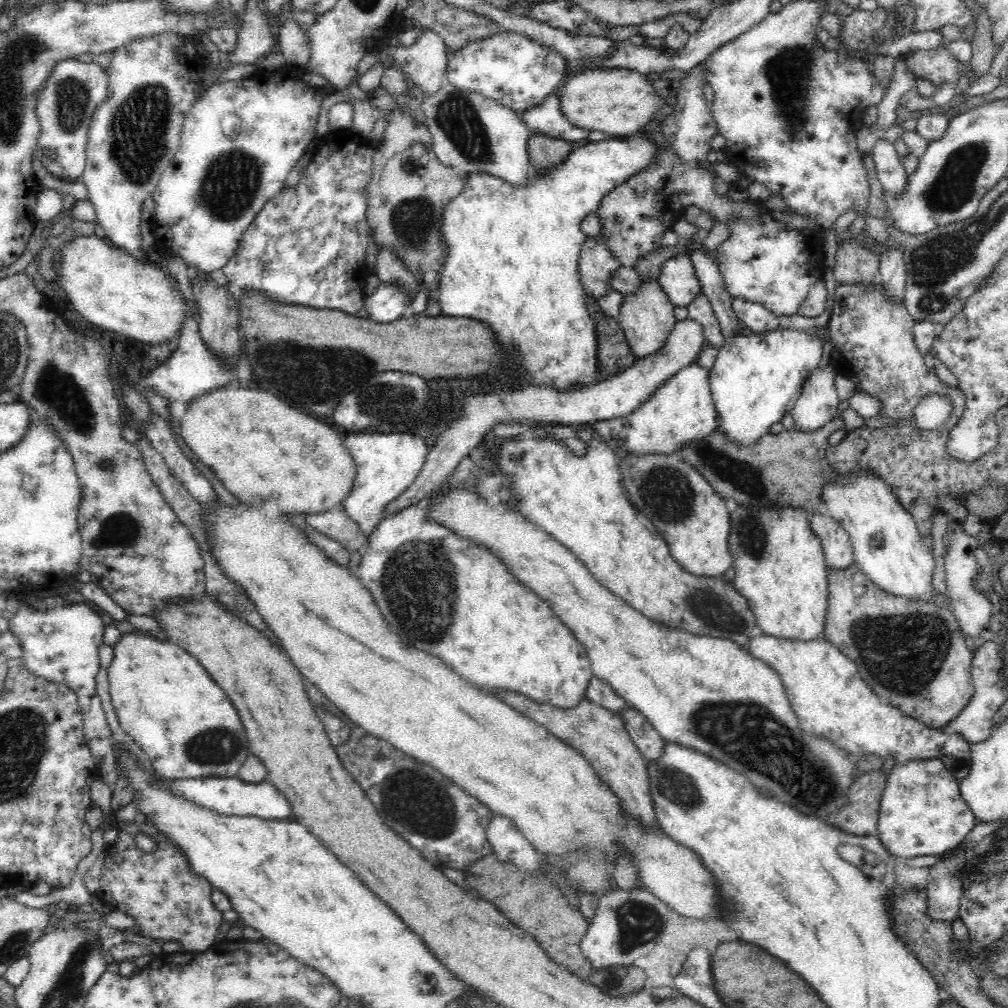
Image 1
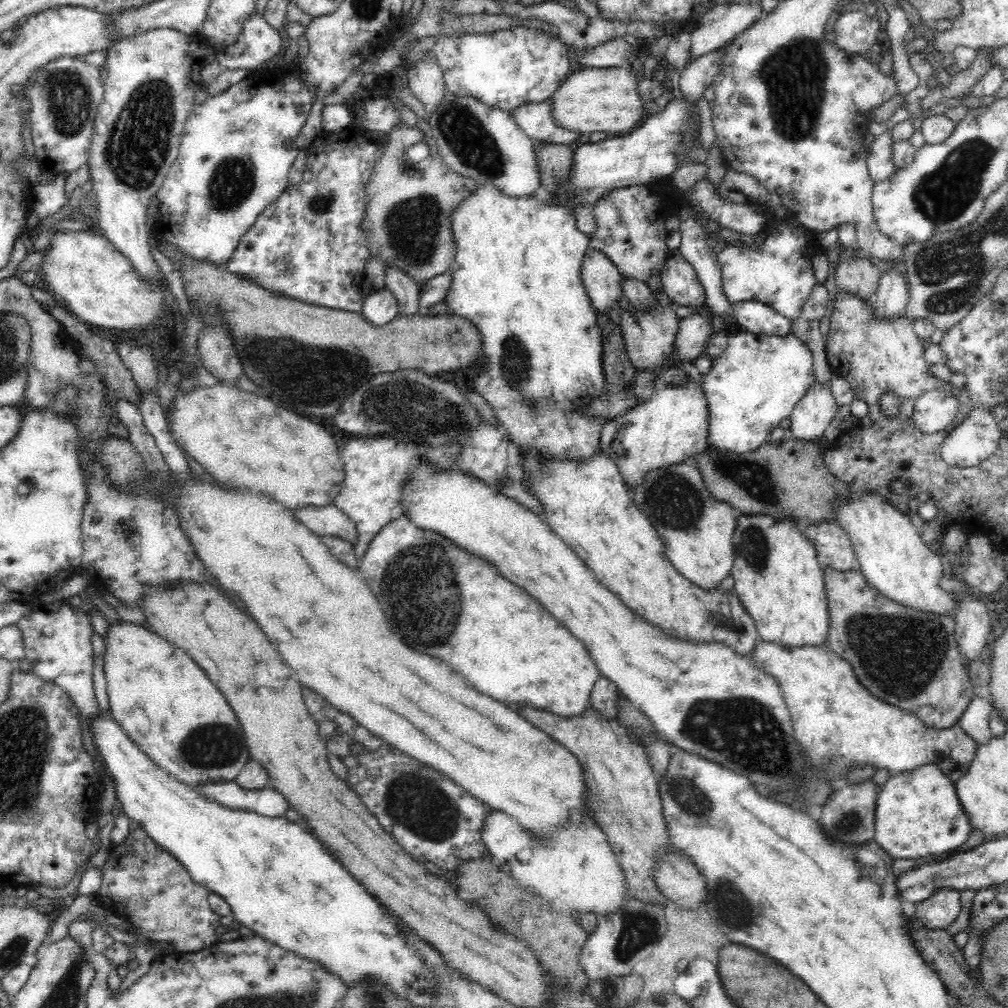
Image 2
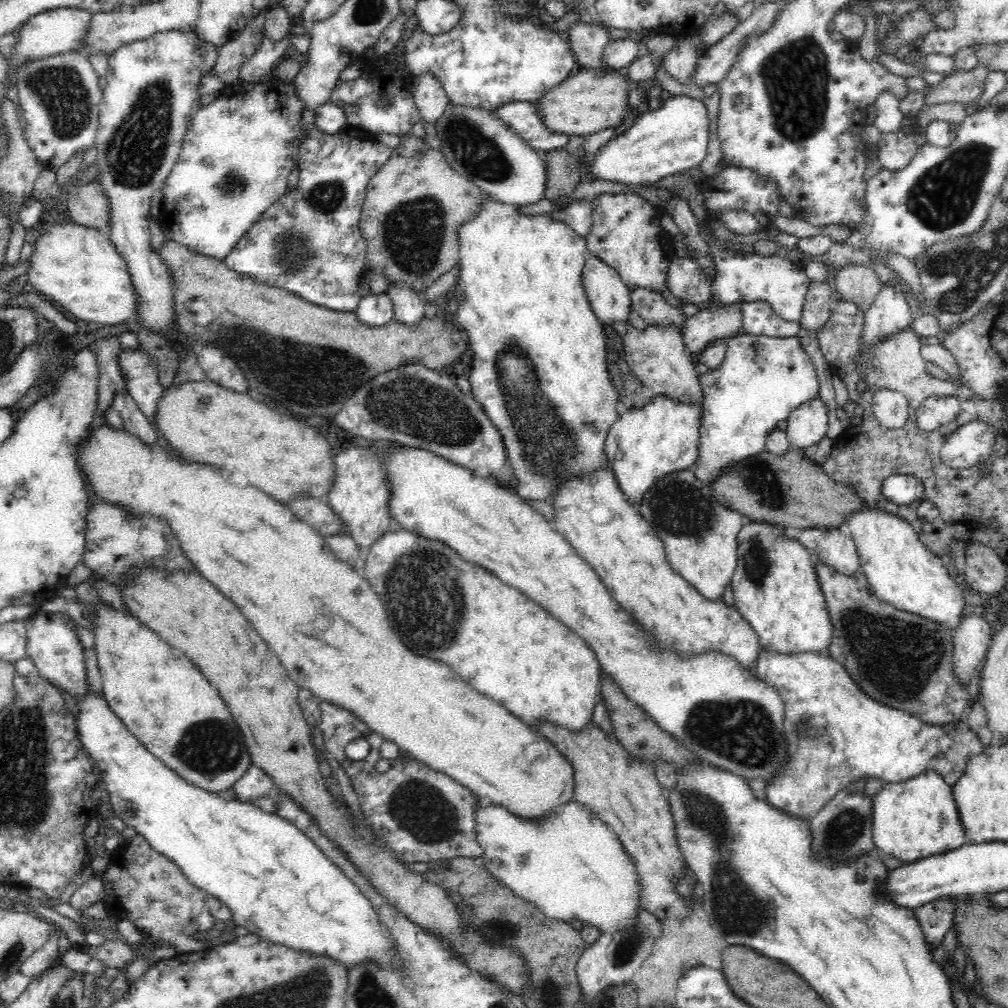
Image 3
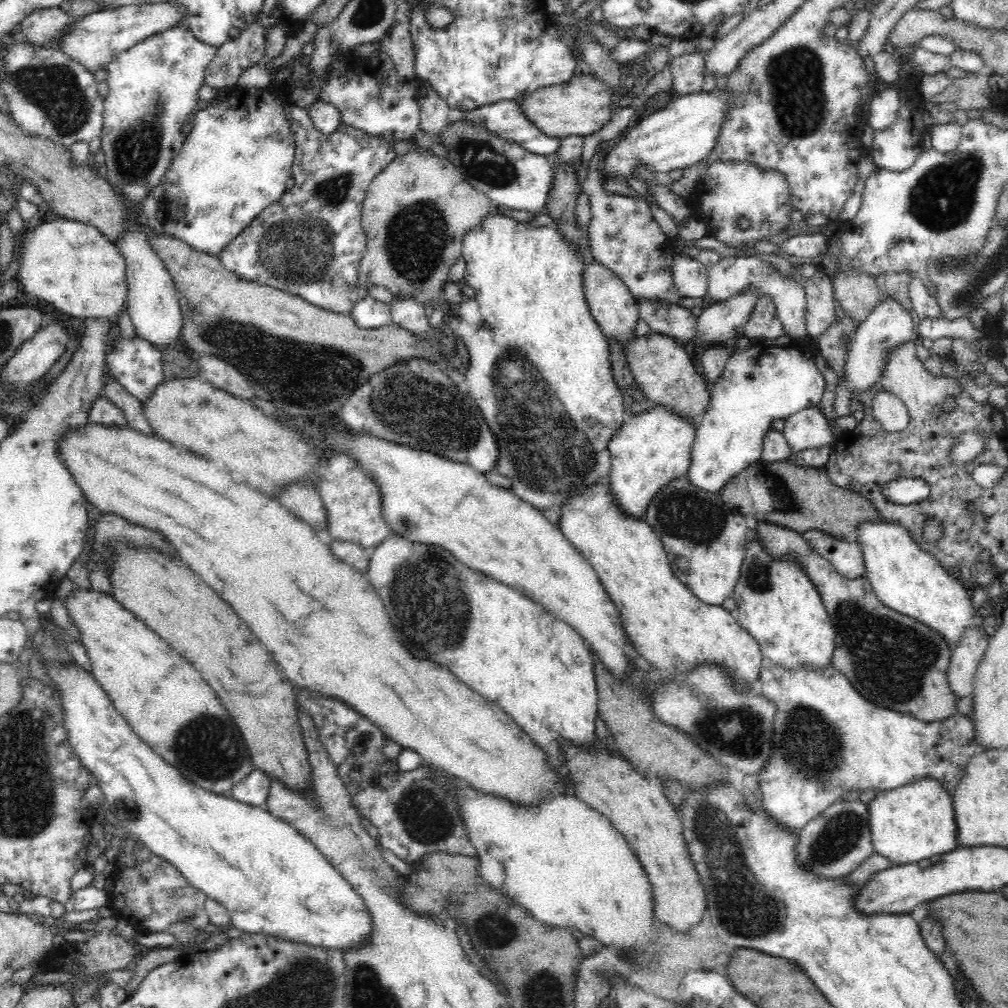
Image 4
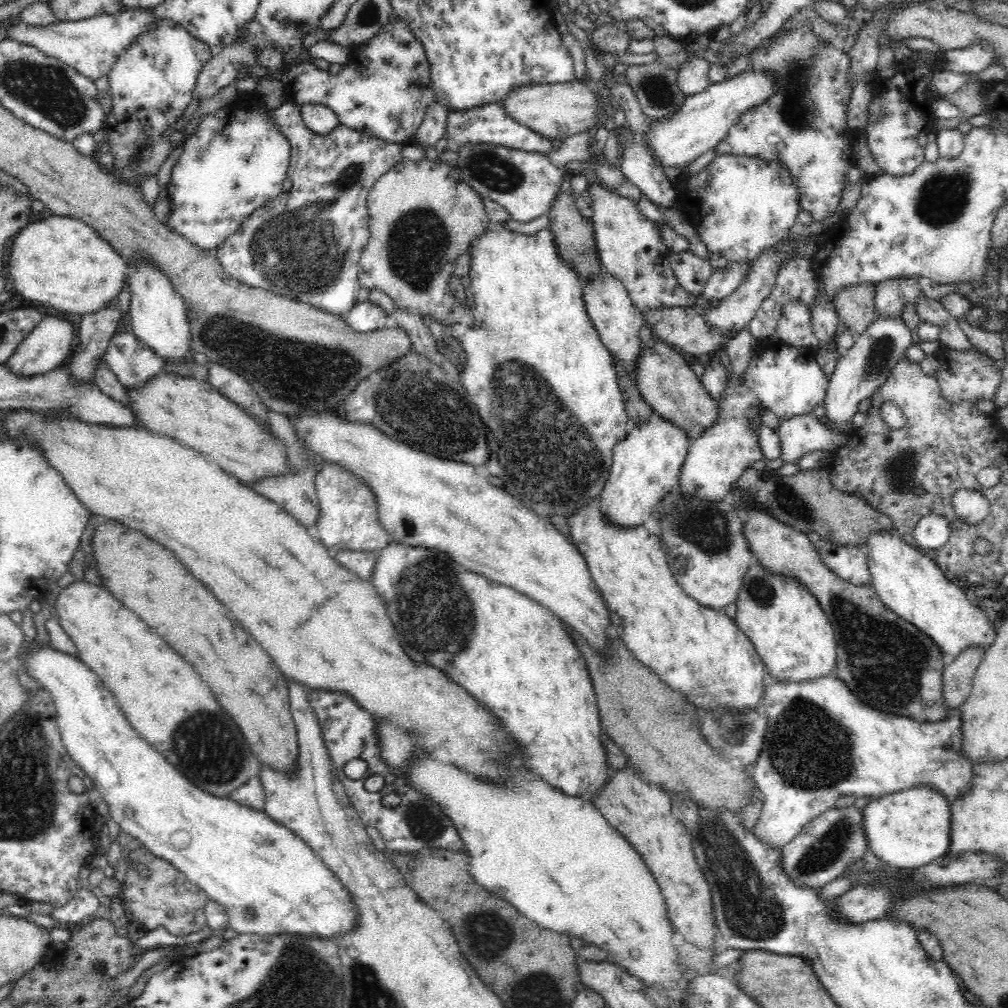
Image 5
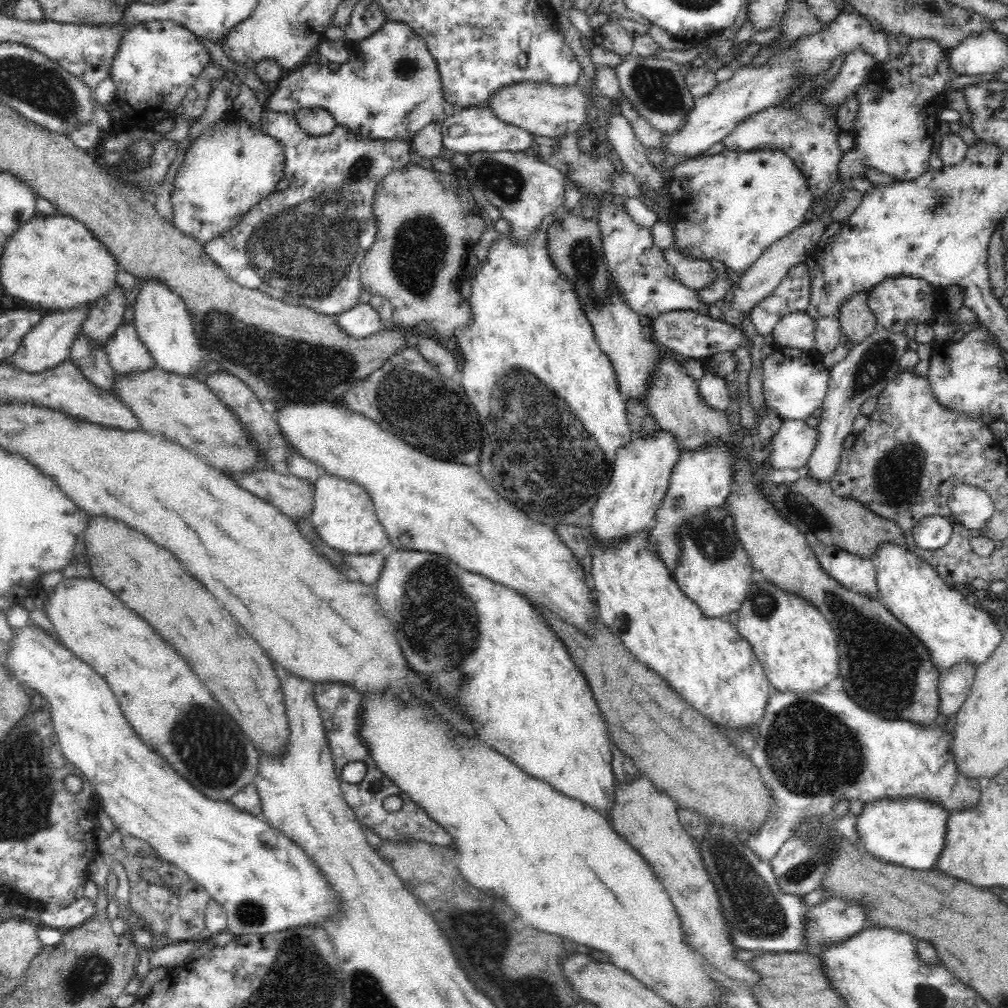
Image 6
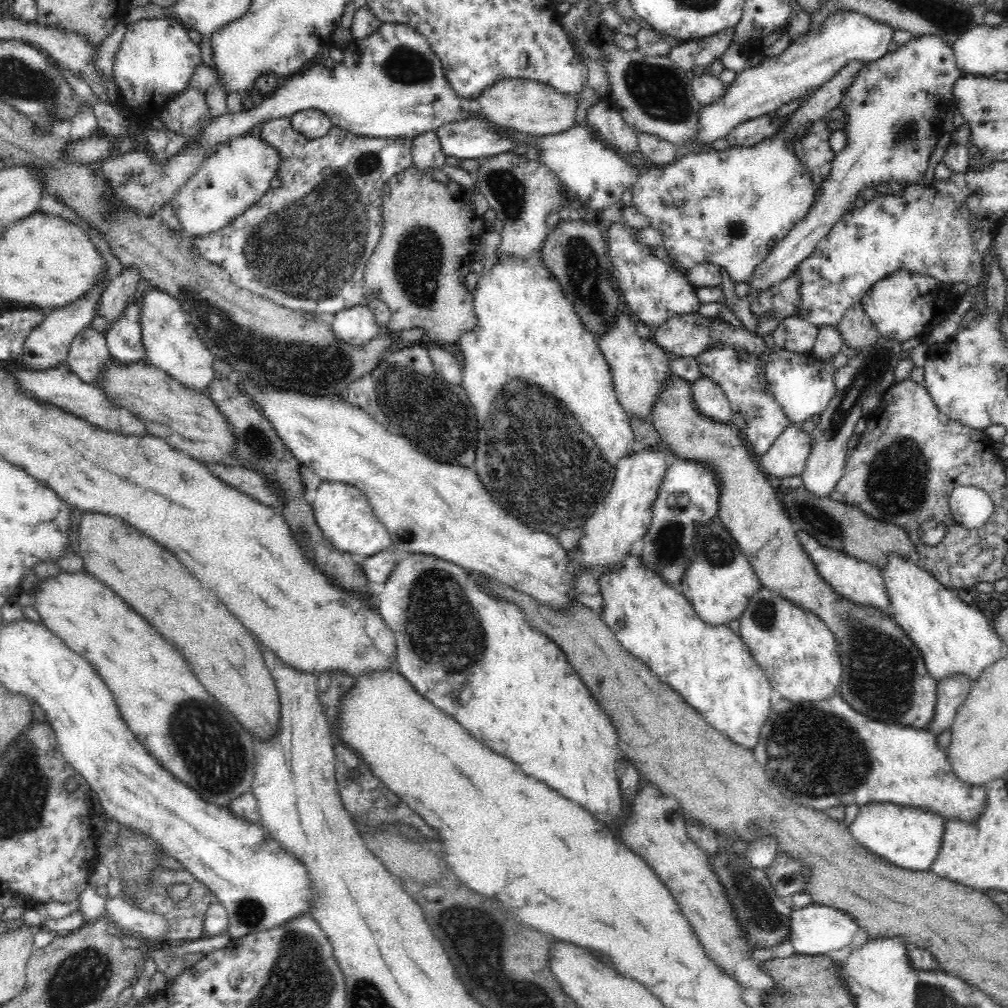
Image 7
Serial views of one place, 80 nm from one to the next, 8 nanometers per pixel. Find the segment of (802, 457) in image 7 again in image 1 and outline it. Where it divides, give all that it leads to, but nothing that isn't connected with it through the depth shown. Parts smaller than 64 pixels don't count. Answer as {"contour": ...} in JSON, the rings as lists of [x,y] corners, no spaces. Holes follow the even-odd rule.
{"contour":[[[831,364],[817,367],[806,379],[802,394],[791,410],[794,430],[809,433],[821,429],[841,416],[838,394],[834,389],[834,368]]]}

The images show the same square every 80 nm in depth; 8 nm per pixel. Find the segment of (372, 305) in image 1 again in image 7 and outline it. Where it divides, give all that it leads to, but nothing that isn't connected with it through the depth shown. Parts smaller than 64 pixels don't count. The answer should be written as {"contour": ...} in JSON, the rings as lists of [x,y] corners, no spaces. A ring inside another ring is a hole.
{"contour":[[[361,305],[336,312],[330,329],[340,343],[353,347],[363,347],[380,334],[372,312],[367,306]]]}

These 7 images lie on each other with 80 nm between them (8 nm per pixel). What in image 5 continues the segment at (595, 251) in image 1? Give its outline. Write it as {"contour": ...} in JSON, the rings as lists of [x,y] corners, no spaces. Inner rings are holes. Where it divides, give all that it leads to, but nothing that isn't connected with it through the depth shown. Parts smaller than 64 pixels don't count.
{"contour":[[[602,268],[601,273],[597,274],[595,279],[588,281],[585,284],[585,287],[586,288],[583,290],[584,308],[588,313],[588,318],[594,325],[594,329],[596,329],[596,332],[598,333],[598,337],[600,337],[600,342],[602,342],[602,345],[610,351],[613,358],[617,360],[617,364],[620,364],[622,369],[628,373],[628,377],[634,381],[633,386],[636,386],[637,360],[639,359],[639,354],[645,347],[639,337],[640,329],[646,324],[644,315],[634,308],[624,285],[622,285],[618,279],[610,275],[610,273],[606,272],[604,268]]]}

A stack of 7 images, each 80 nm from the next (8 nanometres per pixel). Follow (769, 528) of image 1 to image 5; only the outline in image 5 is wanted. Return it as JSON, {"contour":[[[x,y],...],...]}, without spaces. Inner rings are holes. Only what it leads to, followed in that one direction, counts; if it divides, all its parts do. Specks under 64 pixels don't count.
{"contour":[[[753,561],[737,598],[735,625],[744,634],[776,681],[801,683],[834,675],[836,632],[820,603],[796,579],[772,575]]]}

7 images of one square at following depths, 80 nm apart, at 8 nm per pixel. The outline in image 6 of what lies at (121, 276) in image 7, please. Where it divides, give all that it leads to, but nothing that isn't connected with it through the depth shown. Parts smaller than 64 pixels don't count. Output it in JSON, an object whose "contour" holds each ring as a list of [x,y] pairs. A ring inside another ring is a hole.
{"contour":[[[114,284],[112,290],[100,296],[90,308],[81,330],[88,338],[105,345],[114,330],[122,324],[128,294],[121,286]]]}

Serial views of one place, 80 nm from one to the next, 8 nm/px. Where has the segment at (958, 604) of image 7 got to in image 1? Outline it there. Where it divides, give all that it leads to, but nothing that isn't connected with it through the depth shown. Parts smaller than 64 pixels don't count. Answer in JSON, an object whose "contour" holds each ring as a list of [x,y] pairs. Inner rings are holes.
{"contour":[[[858,471],[849,479],[841,478],[841,483],[827,484],[822,490],[822,500],[824,511],[848,535],[855,564],[874,585],[888,594],[908,600],[946,604],[945,596],[934,592],[932,585],[935,558],[931,545],[922,540],[913,517],[899,506],[884,480],[870,471]]]}

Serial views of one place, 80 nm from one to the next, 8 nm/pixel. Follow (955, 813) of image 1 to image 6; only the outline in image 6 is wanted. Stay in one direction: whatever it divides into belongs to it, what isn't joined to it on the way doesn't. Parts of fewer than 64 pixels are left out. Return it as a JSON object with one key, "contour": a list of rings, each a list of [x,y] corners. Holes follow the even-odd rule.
{"contour":[[[882,799],[863,806],[854,829],[858,842],[875,857],[912,870],[933,869],[944,846],[949,813],[922,799]]]}

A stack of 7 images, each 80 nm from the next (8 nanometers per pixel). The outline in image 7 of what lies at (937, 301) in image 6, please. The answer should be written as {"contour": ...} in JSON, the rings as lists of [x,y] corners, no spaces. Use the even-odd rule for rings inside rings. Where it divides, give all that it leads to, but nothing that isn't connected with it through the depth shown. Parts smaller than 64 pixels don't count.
{"contour":[[[900,269],[874,282],[872,289],[859,302],[866,317],[884,339],[904,343],[914,337],[922,342],[946,316],[956,310],[960,300],[953,293],[952,284]]]}

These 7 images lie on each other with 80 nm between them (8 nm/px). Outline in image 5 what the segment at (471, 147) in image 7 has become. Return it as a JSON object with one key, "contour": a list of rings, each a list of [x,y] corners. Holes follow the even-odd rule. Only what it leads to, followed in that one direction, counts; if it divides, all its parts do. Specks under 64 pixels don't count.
{"contour":[[[498,103],[484,104],[471,109],[451,110],[446,118],[444,134],[446,134],[448,144],[453,144],[453,147],[456,148],[486,144],[487,146],[496,146],[497,148],[500,146],[528,153],[544,152],[551,148],[550,139],[544,138],[514,121],[510,115],[504,113],[502,105],[498,105]]]}

